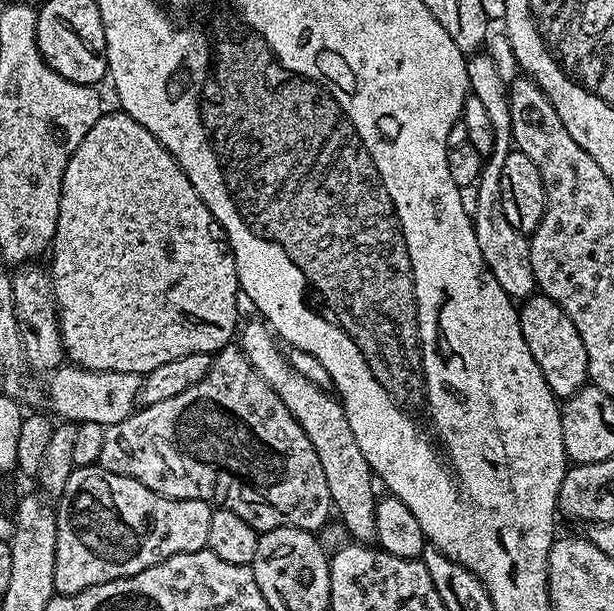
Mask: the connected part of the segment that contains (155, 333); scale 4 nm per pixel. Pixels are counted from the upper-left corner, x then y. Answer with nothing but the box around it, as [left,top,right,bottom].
[49,112,240,375]

